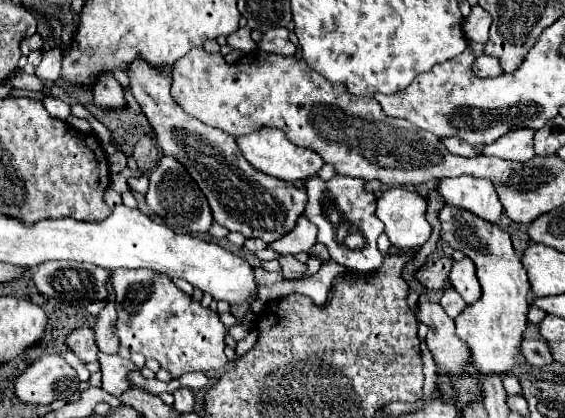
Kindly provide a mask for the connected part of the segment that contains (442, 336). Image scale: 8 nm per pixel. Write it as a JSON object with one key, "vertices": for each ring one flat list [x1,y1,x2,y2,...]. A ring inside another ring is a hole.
{"vertices":[[419,303,417,319,429,325,427,333,427,347,437,363,439,371,451,375,471,375,479,379,477,369,471,367,471,349,465,341,455,335,453,319,443,311,437,303]]}

